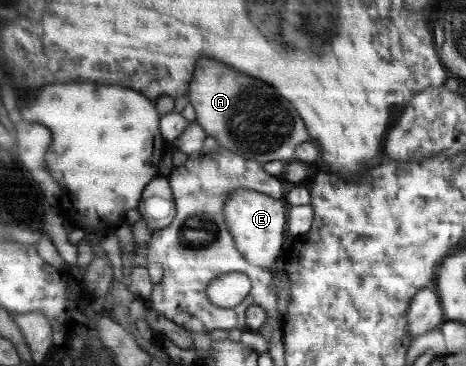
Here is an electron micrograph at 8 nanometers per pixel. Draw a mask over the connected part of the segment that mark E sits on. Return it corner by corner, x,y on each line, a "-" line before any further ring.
236,189
227,194
224,207
225,222
232,231
237,250
245,256
249,264
267,268
272,272
277,270
277,261
287,256
292,242
288,231
290,207
285,198
277,200
250,189

